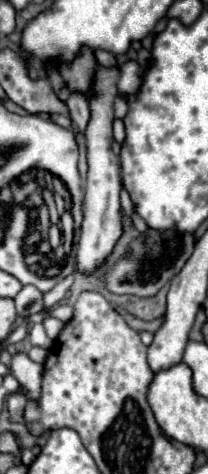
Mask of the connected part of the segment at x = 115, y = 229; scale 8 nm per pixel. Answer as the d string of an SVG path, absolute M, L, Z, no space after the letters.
M98 66L96 68L96 88L92 88L90 104L90 122L86 126L86 152L88 152L88 176L84 186L84 220L80 232L80 244L76 254L76 268L82 274L92 274L96 268L106 264L116 242L122 236L122 208L120 208L120 164L118 156L112 152L112 120L114 120L114 100L118 94L116 88L118 66Z

